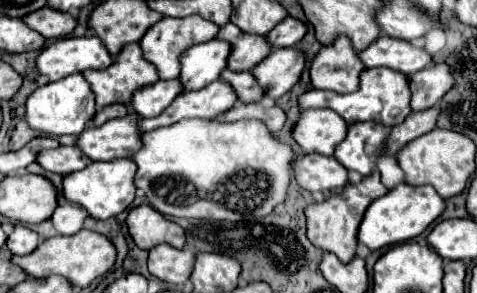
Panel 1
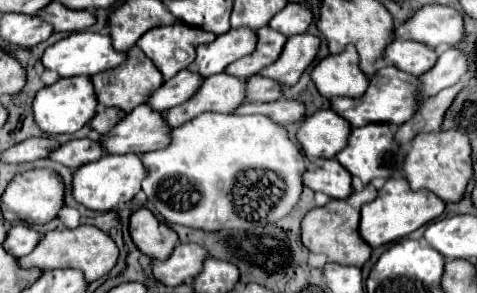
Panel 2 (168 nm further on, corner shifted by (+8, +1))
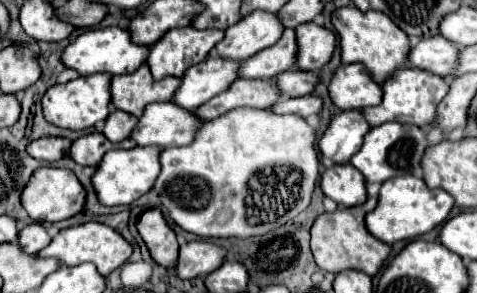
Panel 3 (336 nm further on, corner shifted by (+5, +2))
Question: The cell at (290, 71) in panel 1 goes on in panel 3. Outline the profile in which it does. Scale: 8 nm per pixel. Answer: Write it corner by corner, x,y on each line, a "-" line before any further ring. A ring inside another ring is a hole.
313,21
297,25
295,33
297,33
297,45
299,45
297,67
313,73
321,71
333,57
335,33

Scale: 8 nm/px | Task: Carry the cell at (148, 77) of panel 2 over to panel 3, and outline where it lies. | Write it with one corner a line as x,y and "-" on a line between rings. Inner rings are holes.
141,65
135,73
113,77
111,83
113,105
115,109
141,117
145,105
155,101
171,101
179,85
181,79
175,77
165,77
161,81
155,81
149,73
149,67

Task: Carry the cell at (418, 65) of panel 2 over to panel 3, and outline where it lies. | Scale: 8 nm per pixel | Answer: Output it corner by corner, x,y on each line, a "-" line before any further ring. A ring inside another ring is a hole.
435,35
435,37
421,39
421,43
411,49
409,65
447,77
455,73
455,65
459,63
457,57
459,57
459,47
447,41
445,37

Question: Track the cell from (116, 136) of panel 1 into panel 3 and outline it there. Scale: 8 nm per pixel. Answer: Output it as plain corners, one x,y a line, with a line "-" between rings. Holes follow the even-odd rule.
151,103
147,105
143,117
139,119
137,129
133,131
131,139
137,141
137,145
159,145
159,147
181,147
181,145
189,145
195,139
197,129
203,125
203,121
199,121
199,117
195,117
193,111
185,111
183,107
175,105
175,103

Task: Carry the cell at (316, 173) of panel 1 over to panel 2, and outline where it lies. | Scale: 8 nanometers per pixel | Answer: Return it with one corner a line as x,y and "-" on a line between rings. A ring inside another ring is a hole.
318,158
316,164
310,162
306,172
302,174
304,186
314,192
324,192
330,198
346,198
352,192
352,176
336,162
336,158

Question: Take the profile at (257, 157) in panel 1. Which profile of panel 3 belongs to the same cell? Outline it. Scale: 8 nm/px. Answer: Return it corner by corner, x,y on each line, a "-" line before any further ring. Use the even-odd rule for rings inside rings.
239,107
205,125
197,131
195,141
187,147
171,147
161,151
161,175
155,181
155,191
161,203
169,209
171,219
185,231
201,237
239,237
249,239
285,225
305,211
311,203
315,183
319,179
319,157
315,149
317,131
299,115
277,115
271,109
-
219,209
231,209
233,217
225,225
215,223

